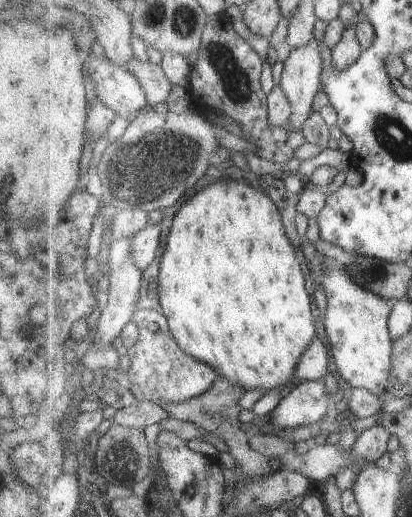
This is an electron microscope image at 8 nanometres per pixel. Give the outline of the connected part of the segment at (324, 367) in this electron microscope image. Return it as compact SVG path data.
M316 337L298 365L296 375L299 382L321 380L326 377L332 371L330 359L332 357L330 357L330 349L326 347L326 342Z

